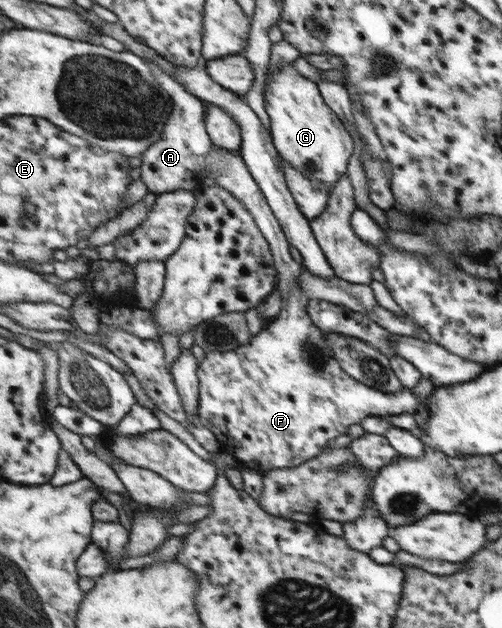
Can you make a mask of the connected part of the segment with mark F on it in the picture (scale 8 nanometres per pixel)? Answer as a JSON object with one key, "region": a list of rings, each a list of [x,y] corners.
{"region":[[[213,144],[206,157],[206,168],[216,185],[231,191],[256,217],[257,226],[268,240],[276,260],[279,273],[277,289],[281,290],[284,299],[281,315],[267,327],[267,331],[261,331],[247,345],[237,347],[234,351],[206,353],[205,359],[200,363],[198,419],[201,425],[208,427],[218,437],[222,445],[221,451],[247,462],[253,470],[265,476],[268,471],[297,467],[311,458],[316,458],[335,437],[345,435],[351,425],[357,425],[369,416],[392,416],[401,413],[415,415],[421,409],[421,399],[413,393],[412,388],[403,389],[397,394],[377,391],[377,388],[353,379],[353,376],[341,367],[340,361],[333,354],[327,334],[313,323],[312,316],[308,314],[311,299],[299,285],[304,266],[291,257],[289,249],[292,246],[245,158],[239,152]]]}

